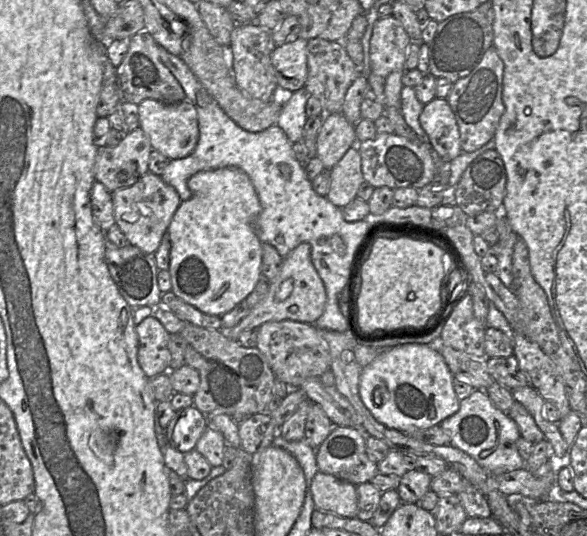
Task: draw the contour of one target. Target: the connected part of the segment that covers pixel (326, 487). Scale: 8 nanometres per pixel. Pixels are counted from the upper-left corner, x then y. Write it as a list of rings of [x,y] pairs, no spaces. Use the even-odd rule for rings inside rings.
[[[318,471],[311,483],[311,493],[316,510],[345,518],[356,517],[358,497],[355,485]]]

